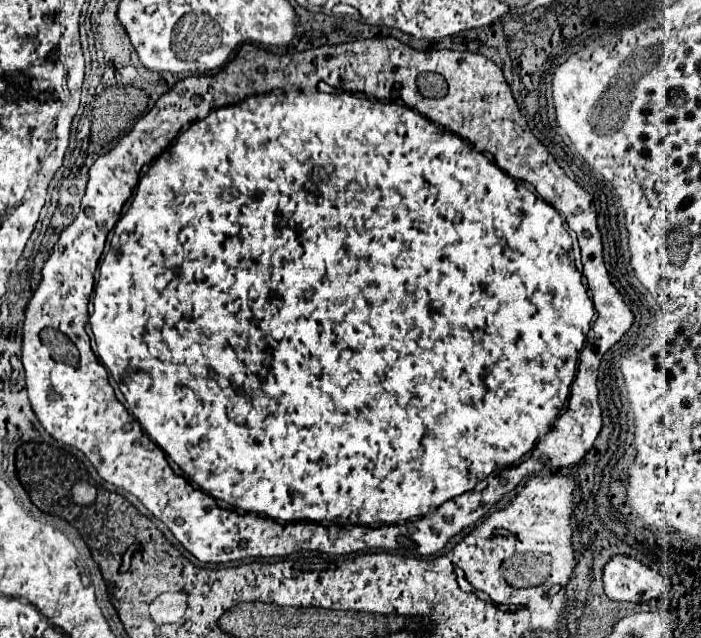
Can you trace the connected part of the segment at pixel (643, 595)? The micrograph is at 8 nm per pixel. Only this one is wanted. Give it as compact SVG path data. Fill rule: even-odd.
M613 556L603 568L603 586L609 600L643 602L669 592L669 580L629 556Z

